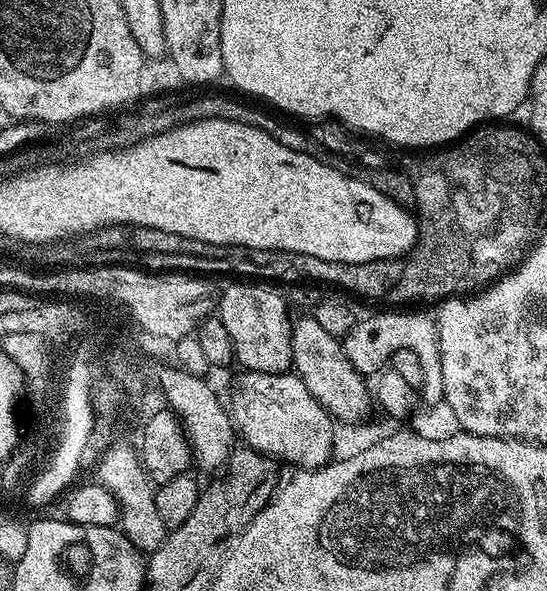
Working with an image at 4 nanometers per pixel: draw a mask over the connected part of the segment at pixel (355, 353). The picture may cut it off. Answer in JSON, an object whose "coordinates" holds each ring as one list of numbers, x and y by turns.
{"coordinates":[[388,308,385,314,372,314,369,318,361,317,355,328,342,339,344,355,358,373,372,376,383,371,391,363,392,354,398,352,398,348,410,348,410,352,418,352,422,360,422,371,432,370,432,400,428,406,436,408,444,402,440,333,436,327,435,317,431,313,419,314,416,310,419,309]]}

